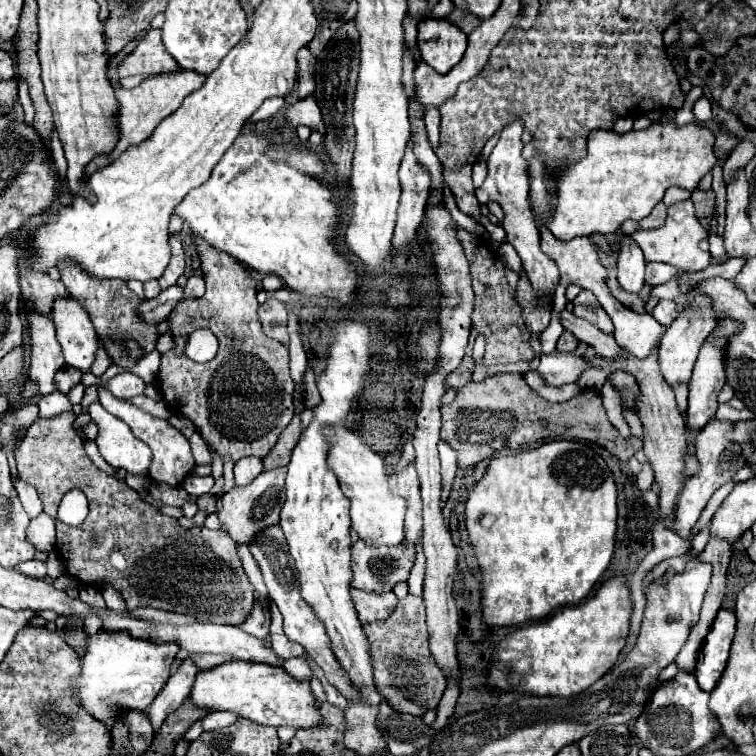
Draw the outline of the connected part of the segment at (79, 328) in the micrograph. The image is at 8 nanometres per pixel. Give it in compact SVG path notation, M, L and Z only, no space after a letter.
M65 295L65 299L53 303L51 319L57 329L57 341L63 349L65 363L87 373L93 365L95 351L99 349L99 339L87 311L71 295Z

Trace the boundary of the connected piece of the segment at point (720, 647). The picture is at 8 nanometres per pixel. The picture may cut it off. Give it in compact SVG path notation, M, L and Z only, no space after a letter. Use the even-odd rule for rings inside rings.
M721 609L709 629L709 635L703 643L703 661L699 657L695 667L697 683L703 691L713 691L717 685L729 657L729 647L735 635L735 613Z

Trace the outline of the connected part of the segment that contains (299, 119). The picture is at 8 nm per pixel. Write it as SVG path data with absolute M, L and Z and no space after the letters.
M313 97L301 99L293 103L291 107L285 109L285 119L289 125L315 125L315 127L325 127L321 121L321 111L319 105L315 103Z

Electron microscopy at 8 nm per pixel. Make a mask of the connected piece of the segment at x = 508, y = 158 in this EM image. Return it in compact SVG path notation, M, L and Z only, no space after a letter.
M519 119L513 121L509 127L505 127L505 131L501 131L501 139L495 145L495 149L487 161L489 175L487 175L483 187L475 193L481 203L497 201L501 205L501 209L505 213L505 219L501 225L507 233L507 243L511 243L515 247L521 261L525 263L525 271L527 271L531 285L539 291L551 293L551 291L555 291L555 287L559 283L559 271L557 271L557 265L539 249L537 221L533 219L533 211L529 211L529 175L527 175L529 163L521 157L521 151L523 151L521 133L523 133L523 123Z

